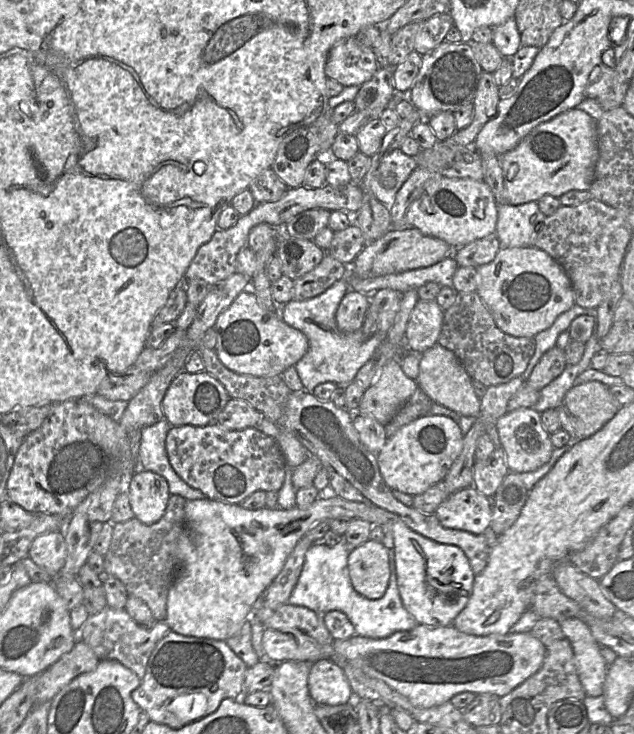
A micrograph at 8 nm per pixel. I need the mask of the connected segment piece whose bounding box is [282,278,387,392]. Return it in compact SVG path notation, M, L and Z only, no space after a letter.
M346 278L336 281L322 294L307 300L291 300L283 305L282 319L291 327L303 332L309 340L306 354L294 365L301 382L308 392L324 382L332 382L338 387L345 387L354 381L357 372L374 355L380 343L387 338L387 334L373 334L366 336L362 329L344 333L336 323L338 306L350 290Z

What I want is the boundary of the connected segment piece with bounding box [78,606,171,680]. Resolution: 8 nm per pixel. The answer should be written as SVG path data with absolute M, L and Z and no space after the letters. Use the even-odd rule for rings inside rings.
M105 607L101 612L87 618L78 632L78 638L86 643L100 661L115 660L143 679L147 664L157 643L171 631L165 622L155 622L144 627L137 624L125 609Z

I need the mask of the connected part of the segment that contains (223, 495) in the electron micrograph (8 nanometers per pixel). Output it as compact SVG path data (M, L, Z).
M209 424L207 426L174 426L171 427L166 436L166 451L168 455L169 462L174 469L174 471L179 475L179 477L185 481L192 488L200 490L208 499L222 501L230 504L240 504L247 497L256 491L266 491L266 492L278 492L282 487L285 476L286 476L286 464L284 456L277 444L276 439L264 434L263 432L255 428L246 428L243 430L230 430L219 427L217 424Z

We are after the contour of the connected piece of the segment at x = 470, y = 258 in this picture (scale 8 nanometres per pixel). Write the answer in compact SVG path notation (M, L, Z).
M496 235L475 240L463 247L454 249L453 258L461 267L479 267L494 260L501 248Z

